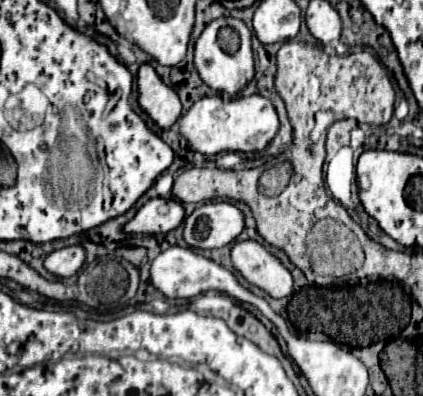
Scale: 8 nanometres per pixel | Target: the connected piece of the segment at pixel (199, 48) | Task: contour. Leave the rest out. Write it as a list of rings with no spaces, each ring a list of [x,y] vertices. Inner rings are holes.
[[[218,18],[212,20],[204,32],[200,34],[200,38],[196,40],[196,50],[194,50],[194,66],[196,72],[200,74],[202,82],[208,84],[212,90],[216,92],[226,92],[230,96],[238,96],[254,78],[254,56],[252,56],[252,44],[250,44],[250,30],[246,28],[246,24],[242,20],[232,20],[232,18]],[[222,26],[232,26],[238,34],[240,34],[240,50],[236,54],[226,54],[220,50],[218,46],[218,30]]]

